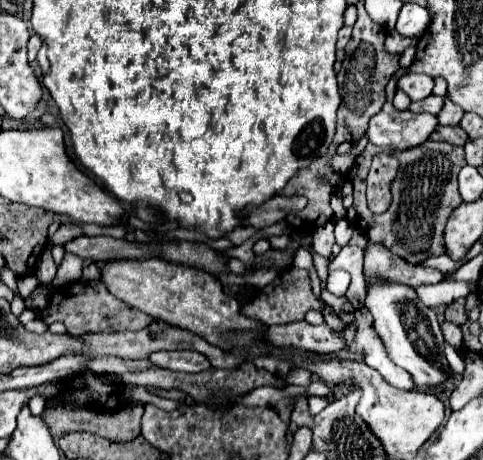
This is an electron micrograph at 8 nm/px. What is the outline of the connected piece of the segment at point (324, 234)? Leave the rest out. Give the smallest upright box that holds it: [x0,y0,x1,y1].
[312,222,335,258]

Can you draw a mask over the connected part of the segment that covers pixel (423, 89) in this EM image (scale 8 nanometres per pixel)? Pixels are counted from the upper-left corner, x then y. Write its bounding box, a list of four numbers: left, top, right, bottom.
[398,73,434,101]

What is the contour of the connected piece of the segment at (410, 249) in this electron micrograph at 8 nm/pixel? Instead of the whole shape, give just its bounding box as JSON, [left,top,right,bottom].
[342,141,464,265]

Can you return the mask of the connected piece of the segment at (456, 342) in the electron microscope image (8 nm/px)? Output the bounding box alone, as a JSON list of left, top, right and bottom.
[442,323,462,351]

